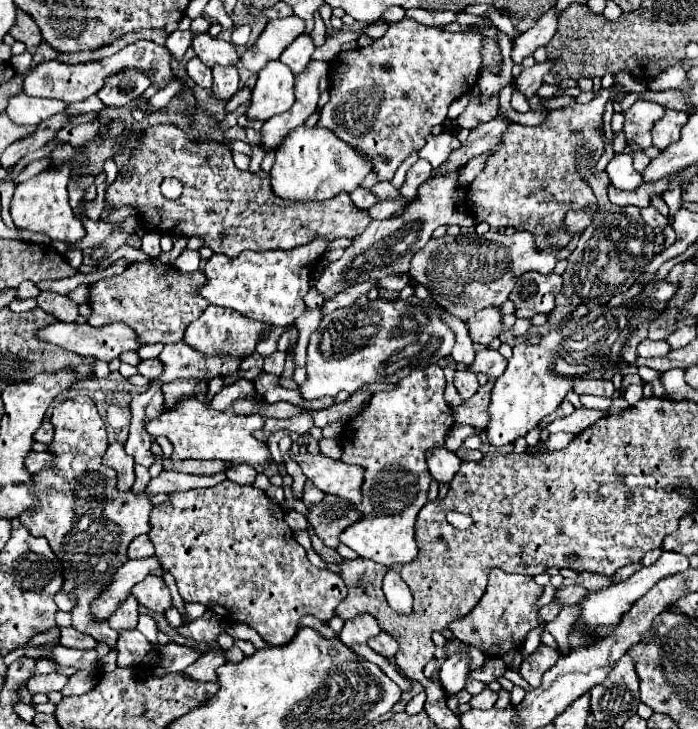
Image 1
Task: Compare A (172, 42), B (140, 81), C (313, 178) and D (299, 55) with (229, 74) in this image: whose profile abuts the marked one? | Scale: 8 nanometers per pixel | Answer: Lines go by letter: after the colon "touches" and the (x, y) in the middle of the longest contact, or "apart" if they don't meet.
A: apart
B: apart
C: apart
D: apart

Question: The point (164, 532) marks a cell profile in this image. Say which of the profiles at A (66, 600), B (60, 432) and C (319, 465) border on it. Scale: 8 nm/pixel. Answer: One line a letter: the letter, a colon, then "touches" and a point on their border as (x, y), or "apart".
A: apart
B: touches (197, 487)
C: apart

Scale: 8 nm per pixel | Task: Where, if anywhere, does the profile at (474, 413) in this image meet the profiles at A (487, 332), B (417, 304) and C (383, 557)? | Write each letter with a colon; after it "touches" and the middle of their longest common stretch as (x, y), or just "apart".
A: apart
B: apart
C: touches (452, 415)

